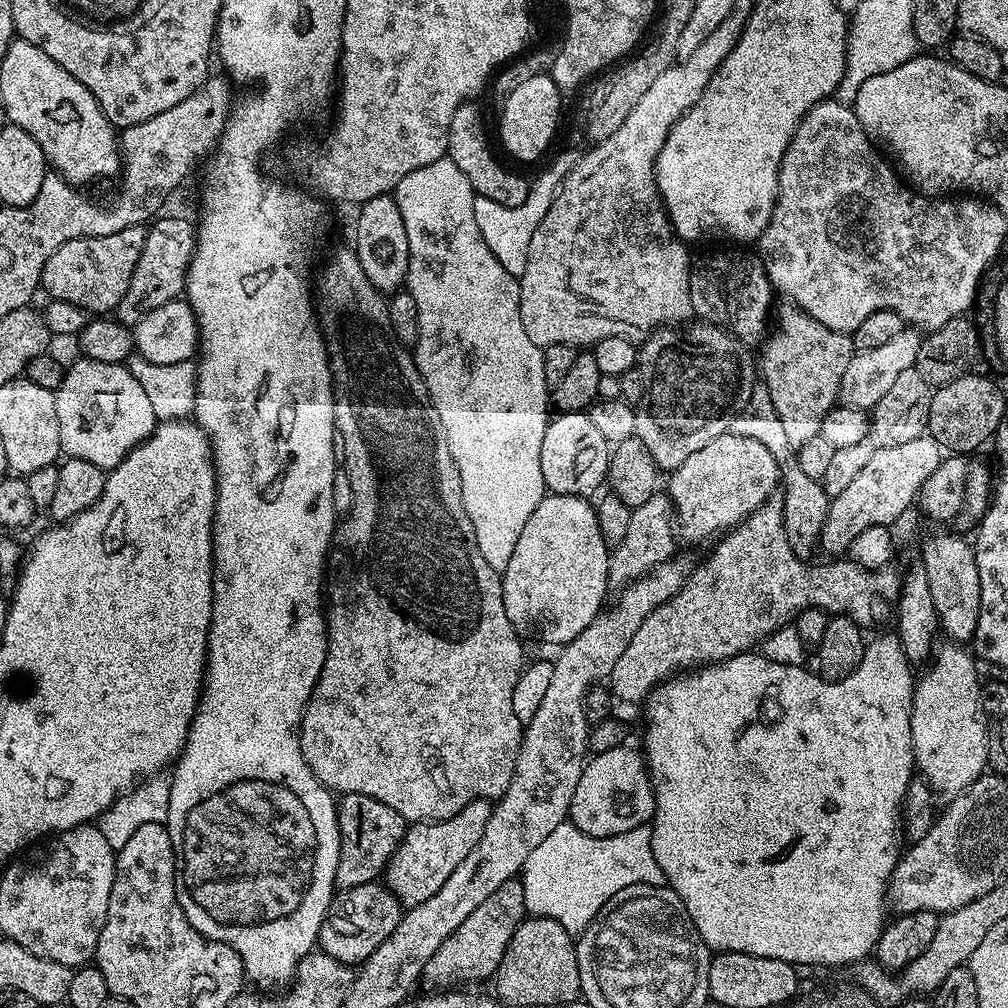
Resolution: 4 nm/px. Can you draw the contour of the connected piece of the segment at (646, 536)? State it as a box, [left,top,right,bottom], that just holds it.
[608,494,678,589]

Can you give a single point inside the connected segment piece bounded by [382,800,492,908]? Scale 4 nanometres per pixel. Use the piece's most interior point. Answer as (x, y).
(429, 852)

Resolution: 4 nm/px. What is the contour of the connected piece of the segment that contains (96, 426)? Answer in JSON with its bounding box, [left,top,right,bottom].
[55,358,158,470]

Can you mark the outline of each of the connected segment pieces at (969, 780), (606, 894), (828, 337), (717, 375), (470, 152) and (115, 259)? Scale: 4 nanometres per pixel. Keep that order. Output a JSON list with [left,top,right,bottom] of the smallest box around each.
[[910,643,989,798],[522,822,665,934],[758,302,854,450],[635,322,758,470],[447,102,529,207],[40,224,145,314]]

